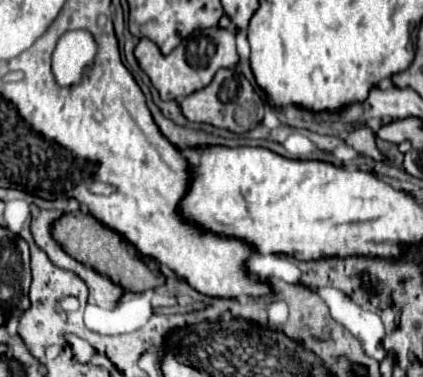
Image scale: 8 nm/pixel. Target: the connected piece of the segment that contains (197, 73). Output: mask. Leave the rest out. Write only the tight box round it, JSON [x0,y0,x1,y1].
[135,26,239,100]

